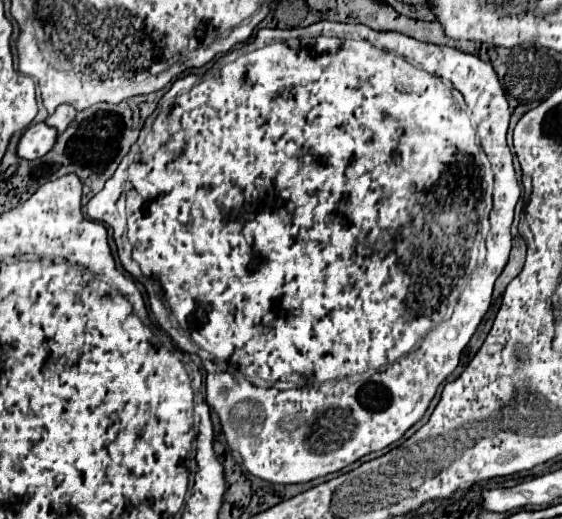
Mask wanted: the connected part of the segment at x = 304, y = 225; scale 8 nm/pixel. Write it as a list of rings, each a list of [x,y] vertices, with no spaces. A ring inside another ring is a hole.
[[[318,21],[302,28],[262,28],[252,43],[221,56],[204,75],[176,79],[160,99],[154,115],[145,121],[144,124],[154,122],[154,125],[144,143],[132,145],[116,173],[106,181],[106,187],[88,201],[88,217],[108,223],[114,229],[113,238],[124,269],[136,281],[148,285],[150,309],[160,327],[180,349],[188,353],[194,351],[194,347],[188,347],[186,337],[190,337],[200,351],[206,351],[210,359],[214,359],[202,361],[206,369],[208,405],[220,417],[228,447],[240,453],[244,467],[254,477],[284,485],[308,483],[340,471],[372,451],[386,449],[424,417],[438,385],[458,367],[462,349],[468,345],[490,307],[494,281],[502,273],[512,247],[510,225],[520,197],[520,187],[514,177],[512,153],[506,143],[512,114],[506,97],[490,63],[484,63],[476,55],[442,45],[428,45],[396,31],[374,31],[366,25],[332,21]],[[489,159],[490,169],[494,171],[494,201],[490,211],[492,231],[486,237],[486,259],[474,265],[466,251],[474,251],[474,257],[478,257],[480,221],[486,211],[488,193],[482,189],[474,201],[462,205],[460,185],[464,185],[464,181],[480,181],[476,179],[480,177],[476,167],[480,169],[482,162]]]

